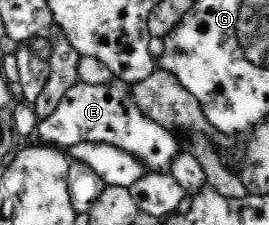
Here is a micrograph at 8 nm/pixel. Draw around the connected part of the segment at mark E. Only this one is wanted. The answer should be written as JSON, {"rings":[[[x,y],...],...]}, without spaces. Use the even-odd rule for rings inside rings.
{"rings":[[[119,77],[108,83],[78,81],[64,91],[56,109],[38,125],[45,143],[67,149],[82,142],[110,142],[135,155],[148,169],[159,174],[170,172],[170,159],[181,147],[176,135],[146,117],[131,96],[133,82]]]}

